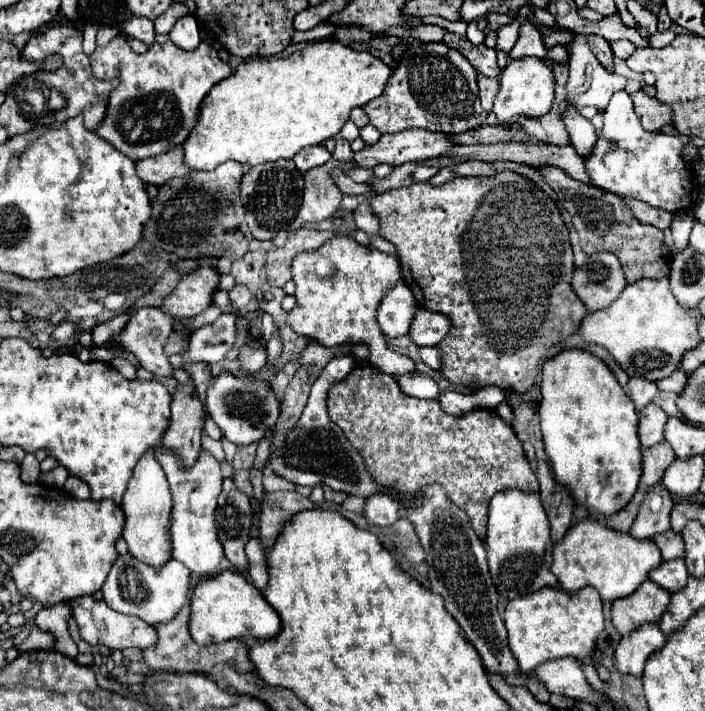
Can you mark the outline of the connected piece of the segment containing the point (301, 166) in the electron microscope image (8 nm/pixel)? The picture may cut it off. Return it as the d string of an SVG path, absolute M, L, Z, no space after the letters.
M307 146L305 150L299 150L293 156L293 162L295 162L299 172L307 172L307 170L311 170L315 166L325 164L329 158L331 158L331 154L327 152L325 146Z

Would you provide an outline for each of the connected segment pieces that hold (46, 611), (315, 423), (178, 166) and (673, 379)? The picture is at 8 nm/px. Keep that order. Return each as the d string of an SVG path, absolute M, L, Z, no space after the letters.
M59 602L57 606L43 606L35 616L35 624L41 630L55 634L55 638L57 638L55 650L75 658L77 656L77 644L71 640L69 630L67 630L69 616L71 616L71 606L67 602Z
M339 356L339 358L333 358L323 368L321 376L311 386L309 402L301 414L299 424L295 426L295 430L291 430L287 434L281 452L279 450L271 452L271 468L281 478L285 478L293 484L301 484L301 486L325 484L333 490L341 490L341 492L347 492L353 496L363 496L363 498L369 498L373 494L391 494L389 488L385 488L373 480L373 476L365 468L361 454L357 454L357 450L343 436L341 428L335 422L331 422L331 418L327 416L329 386L333 386L333 382L341 382L341 378L345 378L345 374L349 374L349 370L353 370L353 366L355 366L353 356Z
M177 146L165 154L143 158L137 162L137 174L143 182L151 182L163 186L171 178L189 174L189 166L183 162L183 146Z
M677 370L677 372L673 372L669 378L659 380L659 382L657 382L657 388L659 388L659 390L667 390L667 392L675 392L675 394L681 394L681 390L685 388L687 378L689 378L687 372Z

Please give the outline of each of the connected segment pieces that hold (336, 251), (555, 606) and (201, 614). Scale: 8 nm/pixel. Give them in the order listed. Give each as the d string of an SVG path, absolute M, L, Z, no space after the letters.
M335 236L331 240L327 240L327 244L323 244L319 250L315 252L303 252L297 254L293 258L291 264L293 270L293 282L295 282L295 298L297 304L295 308L289 312L289 326L305 338L317 340L321 346L339 346L339 344L367 344L371 350L369 362L371 366L385 370L387 374L393 376L401 376L401 374L413 374L417 372L415 362L403 354L393 352L391 348L387 348L385 336L381 332L381 328L377 326L377 308L381 304L381 300L385 298L385 294L401 280L401 266L397 262L395 256L389 256L381 250L375 248L367 248L357 244L353 238L345 238L345 236Z
M585 586L585 590L579 590L577 594L565 594L565 590L559 588L541 588L533 594L509 600L503 620L509 630L509 648L515 654L521 672L529 672L551 658L573 656L581 662L589 686L597 692L605 692L605 684L599 680L591 660L597 636L605 628L601 598L597 590Z
M221 570L211 578L203 578L193 586L191 614L189 614L189 634L201 644L217 644L231 638L265 640L277 636L281 630L281 620L277 612L269 606L265 596L247 582L247 578L235 570Z

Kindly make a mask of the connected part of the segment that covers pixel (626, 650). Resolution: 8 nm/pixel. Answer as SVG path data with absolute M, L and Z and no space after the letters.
M659 624L657 626L641 626L641 630L635 630L633 634L627 634L619 640L615 646L615 662L617 670L621 674L643 674L643 666L655 650L659 650L665 644L665 636L661 634Z

